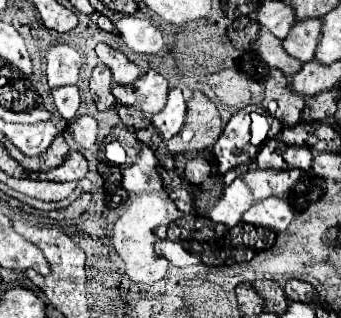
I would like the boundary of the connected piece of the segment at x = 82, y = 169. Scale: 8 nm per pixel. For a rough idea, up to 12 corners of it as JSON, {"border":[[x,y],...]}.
{"border":[[70,152],[62,166],[40,172],[38,180],[82,180],[88,162]]}

